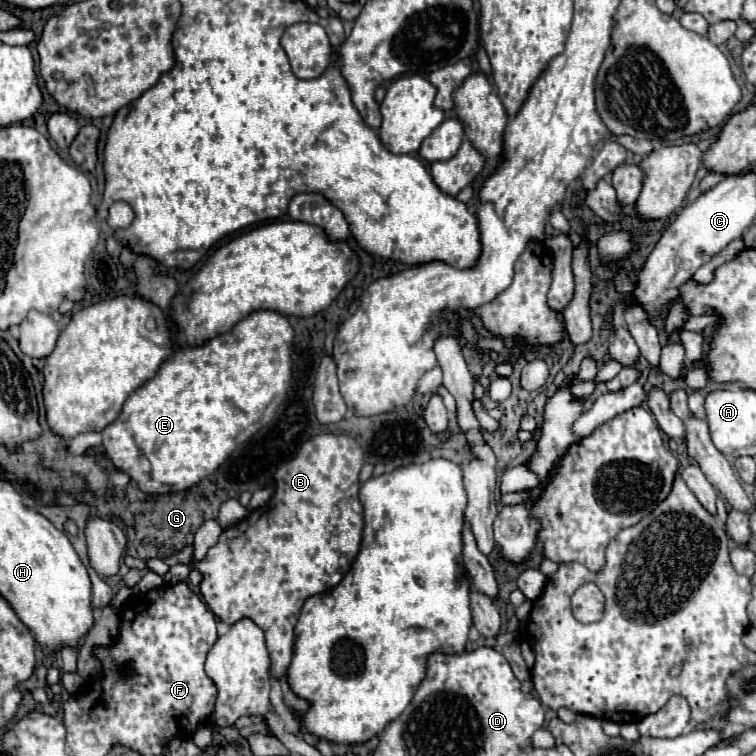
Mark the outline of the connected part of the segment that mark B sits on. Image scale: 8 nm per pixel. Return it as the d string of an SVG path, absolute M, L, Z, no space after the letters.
M325 433L325 435L315 435L311 437L309 441L305 441L305 445L299 449L299 453L287 461L285 465L281 465L275 475L273 475L273 483L275 483L275 493L271 497L271 501L267 503L267 507L261 511L255 509L251 511L243 521L239 521L237 525L225 529L217 541L215 547L209 549L209 553L205 555L203 561L195 563L193 569L199 569L203 573L203 581L201 581L201 595L205 599L205 603L209 605L209 609L221 619L225 621L227 625L233 625L233 621L239 621L241 617L249 617L253 619L263 631L265 631L265 639L267 639L267 649L269 649L269 655L271 655L271 669L275 673L275 677L281 681L281 687L283 687L283 697L285 697L285 705L293 711L295 719L299 719L299 715L307 709L307 701L299 699L287 685L287 679L285 679L285 673L287 673L287 667L291 663L291 653L293 653L293 639L295 639L295 625L297 625L297 619L299 619L299 613L301 613L301 607L305 603L305 599L313 597L313 595L319 595L331 587L335 587L343 577L345 573L349 571L357 551L359 551L359 545L361 545L361 537L363 537L363 507L359 503L359 471L363 467L363 453L361 453L361 447L357 445L355 439L351 439L349 435L333 435L333 433Z

